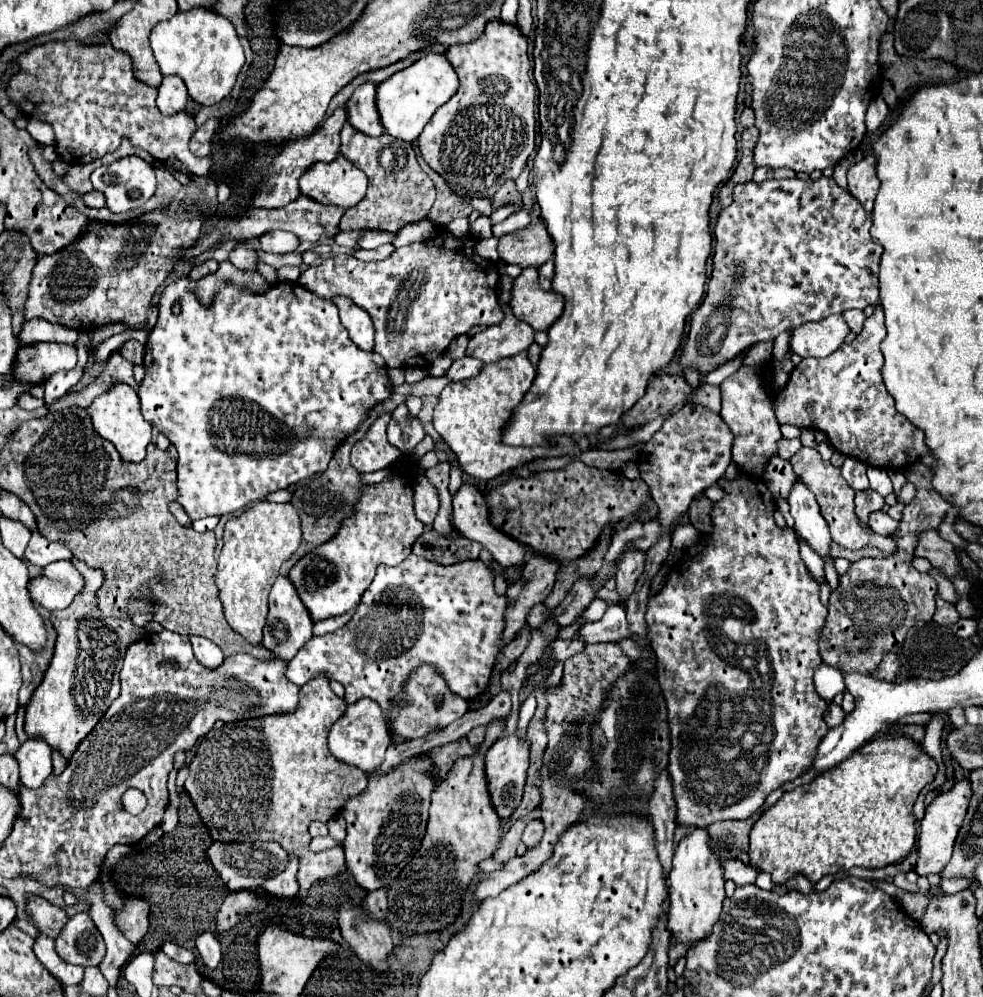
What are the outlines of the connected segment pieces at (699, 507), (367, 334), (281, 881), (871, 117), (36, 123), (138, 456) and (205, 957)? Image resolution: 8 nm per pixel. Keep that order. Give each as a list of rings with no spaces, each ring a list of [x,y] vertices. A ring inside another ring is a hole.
[[[698,495],[690,509],[688,509],[688,517],[690,517],[690,525],[696,527],[700,533],[710,533],[710,525],[712,525],[712,519],[710,517],[710,511],[712,511],[712,501],[708,501],[706,497]]]
[[[348,297],[332,299],[340,309],[340,321],[348,329],[352,343],[362,351],[374,351],[374,325],[368,313],[356,307]]]
[[[290,855],[290,863],[284,873],[268,879],[262,887],[276,897],[294,897],[298,893],[298,881],[296,881],[296,871],[298,871],[298,859]]]
[[[878,95],[878,97],[870,103],[870,107],[868,107],[868,115],[866,115],[868,133],[876,133],[876,131],[882,127],[886,115],[888,115],[888,105],[886,105],[884,99]]]
[[[28,119],[28,133],[32,135],[32,139],[36,143],[40,143],[42,147],[48,147],[48,145],[54,145],[56,143],[56,137],[54,137],[54,129],[46,123],[46,121],[40,121],[40,119]]]
[[[120,383],[116,387],[112,387],[108,393],[96,397],[88,407],[86,407],[92,425],[96,429],[96,433],[100,437],[106,437],[106,441],[110,441],[116,451],[120,453],[122,461],[128,463],[138,463],[146,457],[146,445],[152,439],[152,425],[144,421],[142,413],[140,413],[140,403],[138,403],[138,395],[134,393],[132,387]]]
[[[202,933],[196,939],[196,949],[198,949],[200,957],[202,957],[202,963],[208,969],[214,969],[218,965],[222,953],[220,953],[220,943],[218,943],[218,939],[212,933]]]

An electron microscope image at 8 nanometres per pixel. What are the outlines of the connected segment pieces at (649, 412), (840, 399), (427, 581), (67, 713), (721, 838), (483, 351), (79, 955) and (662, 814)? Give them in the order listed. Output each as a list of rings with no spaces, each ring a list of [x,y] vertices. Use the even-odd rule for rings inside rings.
[[[654,375],[654,379],[648,383],[644,397],[630,411],[624,413],[620,425],[624,429],[642,427],[658,415],[668,413],[676,403],[688,399],[690,393],[692,389],[680,375]]]
[[[878,305],[874,315],[866,319],[862,333],[858,333],[852,343],[842,343],[824,359],[802,359],[790,373],[784,391],[774,403],[778,421],[804,429],[818,429],[826,433],[828,443],[836,451],[874,467],[906,469],[920,457],[930,455],[924,445],[924,433],[896,411],[892,395],[884,389],[880,373],[880,341],[884,335],[884,313]]]
[[[410,555],[404,563],[396,567],[380,565],[372,585],[362,595],[362,601],[350,619],[350,623],[334,633],[312,637],[292,661],[288,661],[286,677],[302,687],[310,679],[324,675],[344,685],[344,701],[348,705],[368,697],[374,699],[386,717],[386,723],[392,723],[392,705],[400,703],[404,683],[420,667],[434,667],[440,677],[448,683],[448,689],[462,699],[474,699],[484,693],[488,679],[496,661],[496,655],[506,645],[502,641],[504,633],[504,611],[508,607],[508,597],[498,595],[494,589],[494,577],[490,569],[480,559],[466,559],[454,565],[440,565],[428,559]]]
[[[72,559],[72,565],[84,575],[86,587],[64,611],[54,611],[50,621],[58,631],[54,657],[50,667],[34,691],[30,705],[26,707],[24,731],[28,739],[42,739],[50,749],[60,751],[60,755],[70,761],[76,745],[92,733],[94,725],[112,705],[120,693],[118,673],[122,669],[122,659],[130,643],[138,641],[146,629],[136,627],[132,617],[104,617],[98,609],[96,591],[104,583],[104,571],[88,567],[80,559]],[[82,657],[82,661],[78,661]]]
[[[780,788],[774,790],[774,793],[770,793],[766,798],[764,807],[744,821],[720,821],[706,827],[708,833],[712,833],[712,841],[716,841],[716,849],[720,849],[720,857],[724,857],[724,861],[740,859],[742,863],[748,863],[748,833],[754,821],[764,813],[764,809],[774,805],[783,793]]]
[[[500,302],[500,306],[505,314],[504,321],[476,333],[470,339],[470,345],[466,351],[468,357],[480,359],[484,363],[496,363],[500,359],[526,351],[530,347],[530,341],[534,343],[534,329],[518,321],[512,315],[509,305]]]
[[[78,913],[68,919],[60,937],[56,937],[56,953],[70,965],[98,965],[104,959],[104,939],[90,921],[88,913]]]
[[[660,771],[656,777],[656,791],[648,801],[650,815],[652,815],[652,825],[656,833],[656,853],[660,857],[660,863],[664,865],[664,877],[672,869],[672,837],[676,831],[676,803],[672,795],[672,781],[668,771]]]

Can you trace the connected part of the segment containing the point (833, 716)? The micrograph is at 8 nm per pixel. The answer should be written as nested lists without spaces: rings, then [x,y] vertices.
[[[830,703],[830,705],[828,705],[828,713],[824,713],[824,721],[828,721],[830,727],[840,725],[840,723],[844,721],[844,711],[842,711],[842,707]]]

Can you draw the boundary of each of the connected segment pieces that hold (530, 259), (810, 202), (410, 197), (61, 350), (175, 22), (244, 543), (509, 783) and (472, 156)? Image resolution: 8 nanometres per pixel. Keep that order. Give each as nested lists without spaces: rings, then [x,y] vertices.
[[[542,221],[500,237],[498,255],[520,267],[540,267],[554,255],[554,241]]]
[[[828,177],[816,181],[746,181],[736,185],[732,205],[722,209],[714,227],[714,269],[706,297],[690,315],[690,331],[682,347],[680,365],[696,369],[702,379],[754,343],[774,341],[780,333],[796,329],[806,321],[820,321],[832,313],[876,305],[882,247],[872,241],[870,227],[872,215]]]
[[[344,123],[340,139],[342,139],[340,153],[344,155],[344,159],[354,163],[368,177],[368,193],[354,209],[348,209],[344,213],[340,221],[342,231],[374,229],[374,231],[396,233],[404,225],[426,219],[434,203],[436,191],[430,177],[422,171],[412,143],[400,141],[388,133],[382,133],[380,137],[368,137],[356,131],[350,123]]]
[[[34,343],[18,349],[12,373],[16,381],[38,385],[62,369],[74,369],[78,363],[76,347],[64,343]]]
[[[208,9],[176,13],[172,19],[162,21],[156,25],[156,29],[152,29],[150,41],[154,57],[160,65],[160,73],[164,77],[178,75],[188,89],[188,97],[200,105],[220,103],[232,91],[234,81],[244,65],[244,51],[234,25],[230,19]]]
[[[258,501],[254,507],[246,509],[242,515],[232,517],[224,527],[224,547],[218,557],[218,573],[216,573],[216,585],[220,589],[220,601],[224,607],[224,617],[228,625],[240,633],[250,643],[262,641],[262,629],[266,623],[268,613],[268,593],[272,583],[278,577],[278,571],[286,559],[292,557],[292,553],[298,549],[302,539],[300,531],[300,517],[296,509],[290,503],[270,503],[270,501]]]
[[[504,735],[500,737],[488,751],[486,751],[486,781],[488,781],[488,793],[492,799],[492,807],[496,809],[500,819],[512,817],[514,809],[520,805],[522,789],[526,781],[526,769],[528,769],[528,741],[518,741],[516,735]]]
[[[492,21],[492,23],[486,25],[486,29],[484,29],[484,33],[482,33],[480,39],[476,39],[472,43],[466,43],[466,45],[452,45],[452,47],[448,47],[446,57],[448,57],[448,63],[456,69],[460,87],[454,93],[454,97],[450,99],[450,103],[444,103],[432,115],[432,119],[428,121],[428,125],[424,127],[424,131],[418,137],[418,149],[420,149],[422,157],[424,157],[424,161],[438,175],[444,177],[444,181],[448,183],[448,187],[456,195],[460,195],[460,197],[492,197],[504,185],[506,179],[516,179],[520,175],[520,171],[526,165],[530,153],[534,151],[534,139],[536,139],[536,133],[534,133],[534,127],[536,127],[536,117],[534,117],[534,109],[536,109],[536,83],[532,79],[532,67],[530,67],[530,59],[528,59],[528,43],[526,43],[526,37],[520,33],[520,29],[516,25],[508,25],[508,23],[502,23],[502,21]]]

